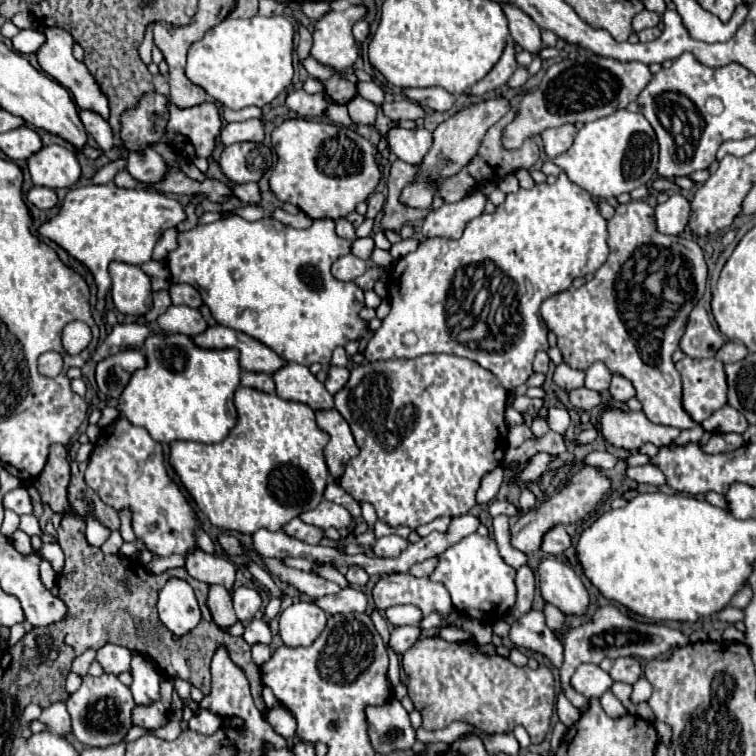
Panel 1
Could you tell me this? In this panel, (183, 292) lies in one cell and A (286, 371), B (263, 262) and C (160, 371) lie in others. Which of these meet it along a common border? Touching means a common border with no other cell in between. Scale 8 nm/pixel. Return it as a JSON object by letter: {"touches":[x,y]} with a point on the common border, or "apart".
{"A":"apart","B":{"touches":[193,287]},"C":"apart"}

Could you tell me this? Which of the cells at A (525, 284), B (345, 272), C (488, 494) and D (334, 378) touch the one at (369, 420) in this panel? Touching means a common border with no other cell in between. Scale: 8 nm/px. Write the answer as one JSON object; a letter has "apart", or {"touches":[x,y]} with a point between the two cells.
{"A":{"touches":[448,354]},"B":"apart","C":{"touches":[480,483]},"D":{"touches":[345,382]}}

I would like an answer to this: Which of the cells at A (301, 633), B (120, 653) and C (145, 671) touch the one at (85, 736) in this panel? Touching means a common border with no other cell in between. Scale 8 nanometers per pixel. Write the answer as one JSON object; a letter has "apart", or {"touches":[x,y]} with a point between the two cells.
{"A":"apart","B":{"touches":[111,673]},"C":{"touches":[132,696]}}

